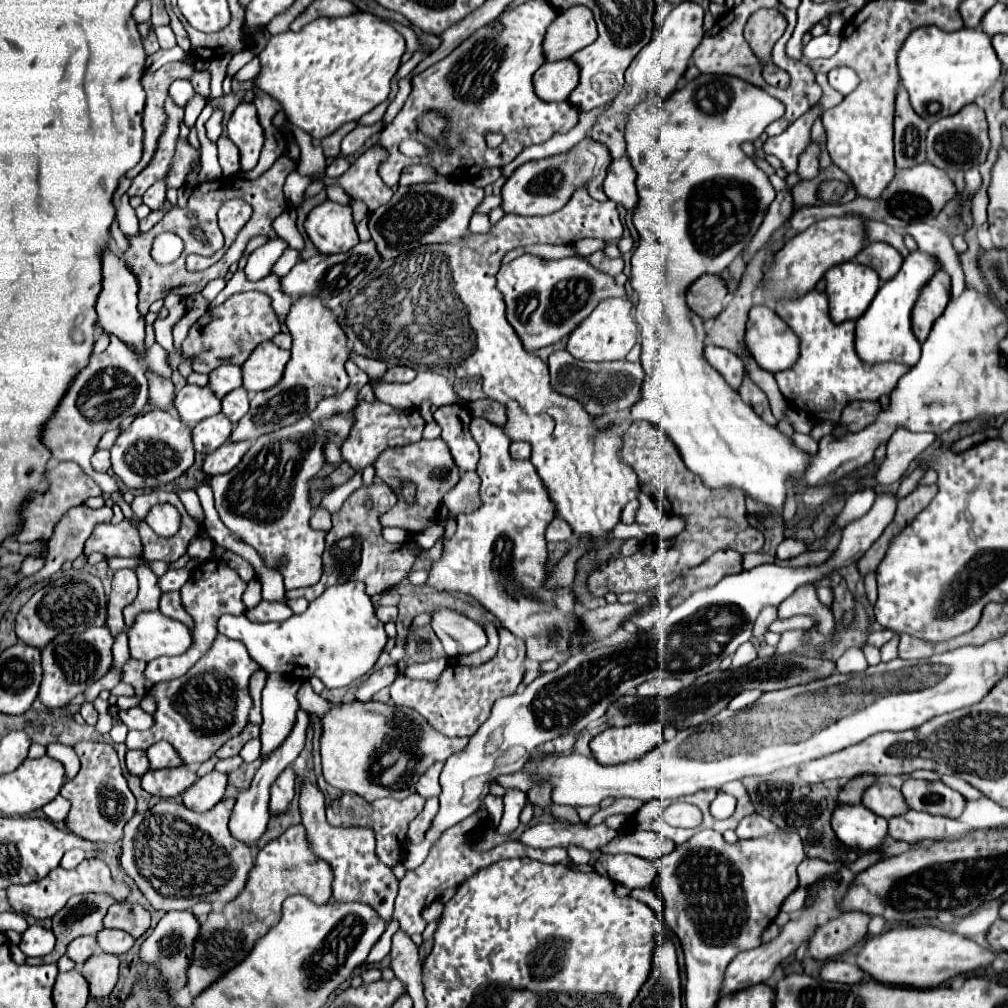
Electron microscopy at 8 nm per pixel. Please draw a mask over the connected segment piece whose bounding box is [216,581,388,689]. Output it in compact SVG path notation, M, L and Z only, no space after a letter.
M360 581L328 587L304 613L282 623L252 623L244 615L222 615L216 627L228 639L242 641L264 671L296 675L298 679L318 677L330 689L346 687L366 675L388 639L384 623L374 615L374 605Z

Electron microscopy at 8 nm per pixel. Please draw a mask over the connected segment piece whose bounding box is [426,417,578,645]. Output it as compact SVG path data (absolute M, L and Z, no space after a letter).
M472 417L470 433L480 447L478 475L482 479L482 507L458 517L456 533L452 539L444 539L444 555L440 561L432 563L426 583L438 591L460 591L476 597L520 639L530 635L548 639L554 633L562 633L562 643L566 645L568 635L576 631L578 623L574 617L576 597L566 589L544 589L548 575L544 567L548 557L544 531L556 517L556 505L540 481L536 467L532 467L530 461L514 461L510 457L510 439L500 425Z

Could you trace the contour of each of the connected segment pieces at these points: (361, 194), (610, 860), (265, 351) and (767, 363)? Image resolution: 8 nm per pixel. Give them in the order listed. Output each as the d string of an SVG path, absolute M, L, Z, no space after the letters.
M384 147L366 149L350 169L338 177L334 183L340 185L352 199L360 199L366 203L370 211L390 201L390 189L382 183L378 175L378 165L388 159L388 151Z
M600 855L594 863L594 871L628 889L650 887L656 879L656 867L638 855Z
M272 341L260 343L242 365L244 389L252 395L274 387L290 359L290 351L276 347Z
M756 305L756 307L750 309L750 317L748 317L748 323L746 323L746 345L748 345L754 361L770 373L778 373L778 371L792 367L796 363L796 359L800 357L800 339L776 315L776 311L766 307L766 305Z

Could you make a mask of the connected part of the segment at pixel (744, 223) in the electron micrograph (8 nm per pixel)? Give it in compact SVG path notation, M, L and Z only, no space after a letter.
M700 75L686 87L674 91L668 101L656 99L654 105L646 101L636 105L626 125L628 159L638 175L636 187L640 197L632 217L640 235L640 245L632 255L630 283L638 297L636 323L640 325L642 339L640 363L646 373L642 397L634 403L630 415L632 419L646 419L660 427L678 447L686 467L698 475L708 489L740 489L746 497L776 513L782 513L788 501L788 483L806 511L814 511L826 501L844 495L846 489L842 485L804 485L800 481L810 465L810 455L798 449L776 425L768 425L758 417L754 409L728 387L724 377L702 359L706 337L704 323L686 305L684 295L686 287L700 275L722 273L758 231L776 191L766 173L742 153L740 145L758 139L764 129L782 115L784 105L750 83L732 79L730 75Z

